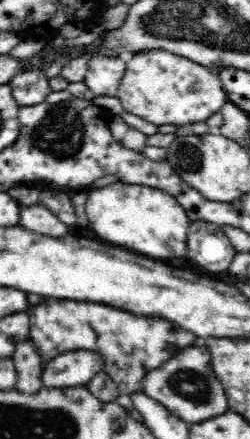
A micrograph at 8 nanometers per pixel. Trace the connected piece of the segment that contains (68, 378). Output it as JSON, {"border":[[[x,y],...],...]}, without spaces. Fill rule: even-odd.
{"border":[[[72,350],[43,363],[42,385],[49,388],[86,386],[104,369],[104,358],[90,350]]]}

